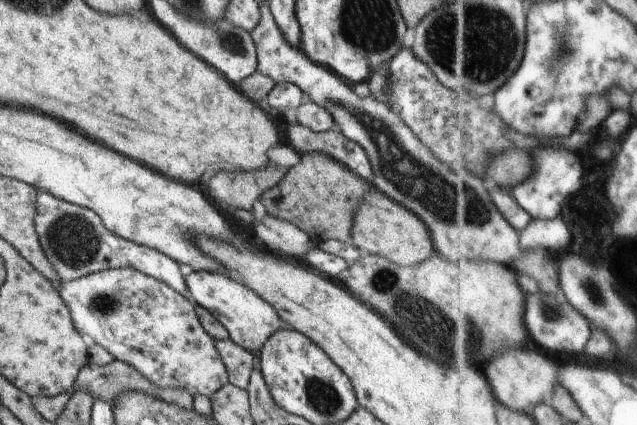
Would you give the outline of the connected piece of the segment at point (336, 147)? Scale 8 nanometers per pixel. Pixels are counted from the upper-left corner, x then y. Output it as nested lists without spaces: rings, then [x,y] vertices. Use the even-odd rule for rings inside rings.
[[[289,121],[286,122],[286,137],[287,143],[299,155],[311,152],[327,155],[364,182],[370,183],[374,179],[374,171],[363,148],[339,131],[314,132],[297,121]]]

